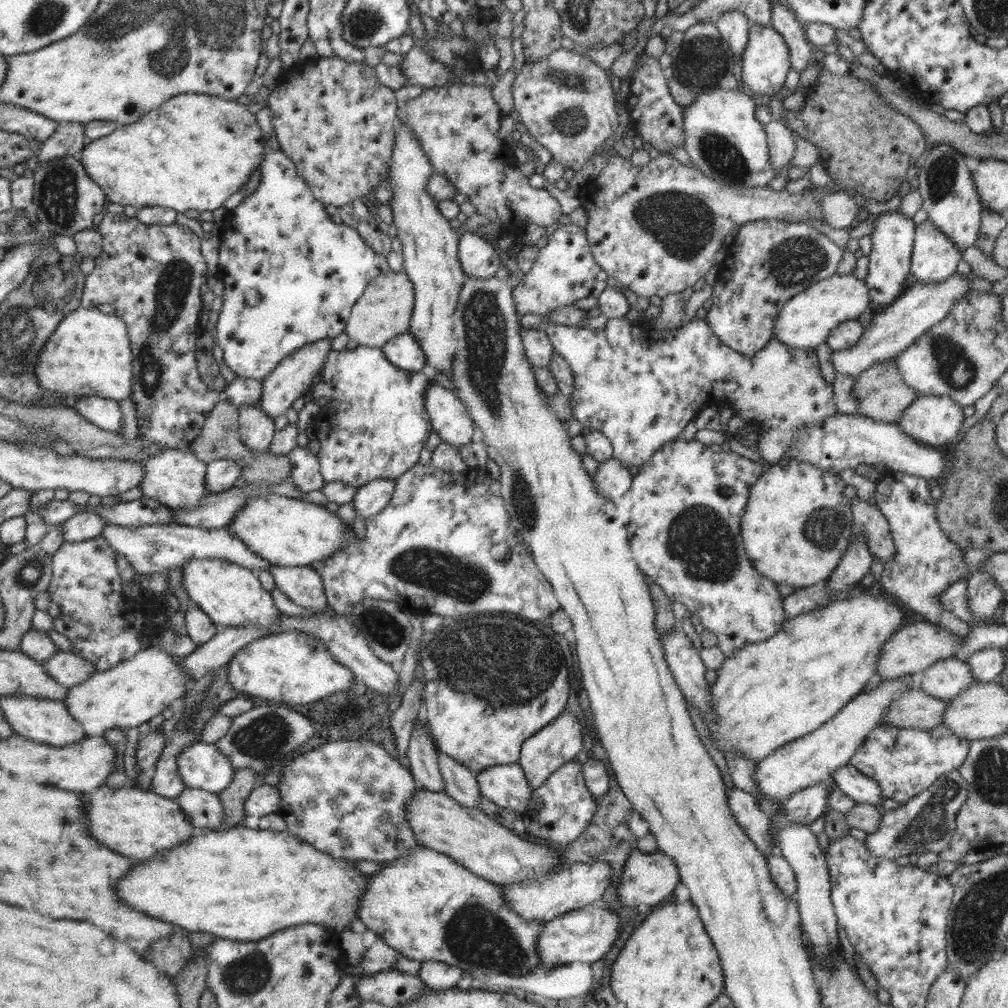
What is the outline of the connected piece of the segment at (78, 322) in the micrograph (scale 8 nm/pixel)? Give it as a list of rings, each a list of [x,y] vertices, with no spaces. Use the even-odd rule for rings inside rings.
[[[76,307],[66,315],[39,352],[37,365],[33,368],[40,387],[50,393],[68,396],[100,396],[120,402],[130,399],[132,384],[132,353],[126,323],[114,313],[104,314],[100,308]]]

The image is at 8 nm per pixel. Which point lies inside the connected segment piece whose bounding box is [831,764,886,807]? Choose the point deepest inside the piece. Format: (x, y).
(860, 788)

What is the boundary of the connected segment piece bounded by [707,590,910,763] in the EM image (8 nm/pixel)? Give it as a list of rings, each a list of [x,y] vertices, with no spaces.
[[[866,590],[866,593],[862,592],[862,594],[856,596],[856,598],[848,598],[848,600],[838,599],[830,604],[820,606],[805,614],[788,619],[784,622],[782,629],[768,638],[768,640],[744,646],[744,649],[738,650],[736,654],[732,654],[731,657],[726,657],[722,667],[717,670],[716,681],[711,685],[710,689],[714,722],[710,722],[707,726],[710,731],[710,736],[713,738],[715,744],[717,744],[718,750],[723,753],[731,752],[731,750],[739,750],[739,752],[745,754],[746,758],[759,763],[764,757],[772,754],[777,748],[795,741],[798,738],[802,738],[806,736],[806,734],[812,733],[814,730],[820,728],[821,725],[824,725],[824,722],[829,722],[848,701],[851,701],[858,693],[862,692],[868,680],[877,674],[878,660],[880,660],[882,648],[884,648],[888,638],[890,638],[892,634],[896,634],[896,632],[906,624],[906,619],[909,614],[908,610],[896,602],[896,600],[892,599],[892,597],[888,597],[888,595],[883,594],[883,592],[880,592],[880,594],[875,594],[875,592],[870,594],[870,592]]]

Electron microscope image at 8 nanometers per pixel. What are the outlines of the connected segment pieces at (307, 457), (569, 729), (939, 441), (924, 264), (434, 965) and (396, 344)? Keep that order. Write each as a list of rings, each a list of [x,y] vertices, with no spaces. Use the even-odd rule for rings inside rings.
[[[297,446],[292,452],[289,452],[287,457],[293,466],[289,476],[294,479],[293,484],[297,486],[301,494],[321,490],[326,480],[321,475],[321,466],[317,455],[305,447]]]
[[[560,713],[560,716],[552,723],[544,726],[544,729],[536,732],[523,742],[518,763],[524,769],[525,777],[533,791],[544,784],[553,771],[557,771],[560,766],[566,764],[569,760],[581,756],[583,750],[582,731],[583,727],[572,716],[572,713]]]
[[[920,395],[903,410],[896,423],[920,443],[946,447],[958,436],[966,418],[962,409],[953,398]]]
[[[927,218],[915,225],[915,240],[912,252],[910,272],[912,282],[944,282],[956,273],[956,266],[962,260],[962,249],[958,249],[934,223]]]
[[[422,961],[417,976],[433,991],[441,991],[457,986],[464,970],[438,961]]]
[[[410,333],[395,336],[381,349],[386,358],[398,368],[418,372],[426,365],[423,350]]]

